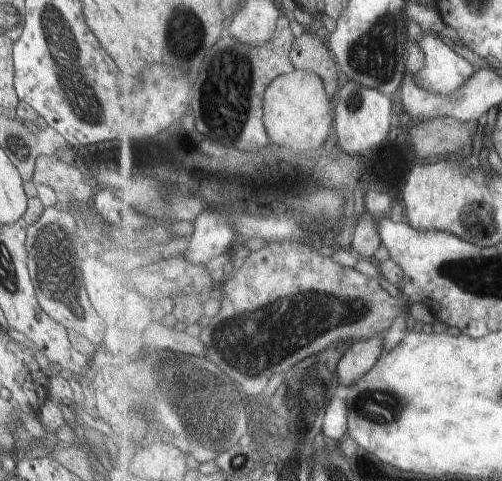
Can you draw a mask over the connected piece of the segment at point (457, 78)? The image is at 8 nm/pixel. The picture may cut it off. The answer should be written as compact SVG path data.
M429 34L420 43L428 56L428 64L417 82L432 92L450 96L479 71L456 48L446 44L440 34Z

